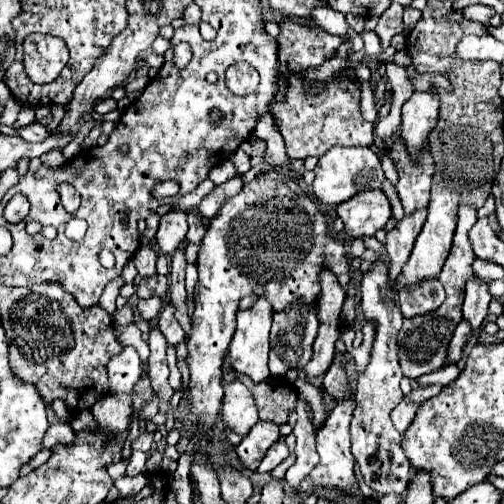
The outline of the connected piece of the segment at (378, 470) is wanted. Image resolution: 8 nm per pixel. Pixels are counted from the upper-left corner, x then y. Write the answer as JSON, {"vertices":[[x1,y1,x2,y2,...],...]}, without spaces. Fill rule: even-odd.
{"vertices":[[377,256,371,270,367,270,361,278,361,314,365,320,375,322,375,340,371,348,371,360,365,368,365,372,357,380,357,392,355,402,357,408,353,412,351,420,351,452,359,462,361,474,365,482,379,494,397,492,401,494,409,480,411,480,411,462,407,462,407,456,403,454,403,448,399,446,401,434,395,430,391,422,391,410,403,400,401,392,401,378,403,372,397,362,397,332,401,328,401,310,395,304,393,296,395,292,387,288,387,270,389,266]]}

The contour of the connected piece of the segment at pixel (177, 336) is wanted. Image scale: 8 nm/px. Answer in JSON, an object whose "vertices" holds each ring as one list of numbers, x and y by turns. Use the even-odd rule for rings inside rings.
{"vertices":[[167,304,159,316,159,330,163,332,163,336,167,338,167,342,171,346,177,346,181,340,185,340,185,332,181,328,181,324,175,318,175,306]]}

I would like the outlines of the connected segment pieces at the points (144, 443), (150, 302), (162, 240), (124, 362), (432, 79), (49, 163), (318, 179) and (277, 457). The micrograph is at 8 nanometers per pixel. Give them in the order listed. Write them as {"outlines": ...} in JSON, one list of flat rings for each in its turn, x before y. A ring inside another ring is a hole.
{"outlines":[[[143,432,137,440,133,440,133,444,131,444,131,448,133,450,141,450,141,452,149,452,151,450,151,444,153,444,153,434,149,434,149,432]],[[147,298,147,300,139,300,137,310,141,312,141,316,145,320,153,320,155,316,159,316,161,306,163,306,163,300,159,300,159,298]],[[171,210,169,214,161,216,159,230,157,230,157,246,159,252,169,256,177,248,185,244,185,234,187,234,187,214,183,210]],[[125,346,123,352,111,358,107,364,107,376,113,394,131,392,133,386,139,382,141,374,141,358,135,346]],[[413,64,411,66,407,66,405,68,407,70,407,78,411,80,411,84,413,84,413,90,415,92,421,92,421,90,431,90,431,84,437,84,437,86,441,86,441,88,449,88,449,82,445,80,445,76,433,76,433,74,419,74,415,68,413,68]],[[55,148,55,150,49,150,47,154,43,154,43,156,41,156,41,162,43,162,47,168,59,170,59,166,65,166,65,164,67,164,67,158,63,156,63,148]],[[335,146,331,150,327,150,317,166,315,166,315,182,313,182,313,194,325,202,325,204,341,204,349,198,353,198,355,194,363,192,363,190,371,190,371,188,379,188,383,186,385,174,379,162,379,156,371,150,371,148,343,148,343,146]],[[277,440,269,450,267,450,267,454,265,454,265,458,261,460,261,464,259,464,259,472,271,472,277,464,281,464,285,458,289,456,289,448,287,448,287,444,283,442,283,440]]]}

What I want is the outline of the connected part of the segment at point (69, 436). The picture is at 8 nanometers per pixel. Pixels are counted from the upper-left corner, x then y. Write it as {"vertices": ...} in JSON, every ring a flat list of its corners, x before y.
{"vertices":[[51,424,47,434,43,436,43,448,53,448,55,444,69,444,73,442,75,432,69,424]]}

